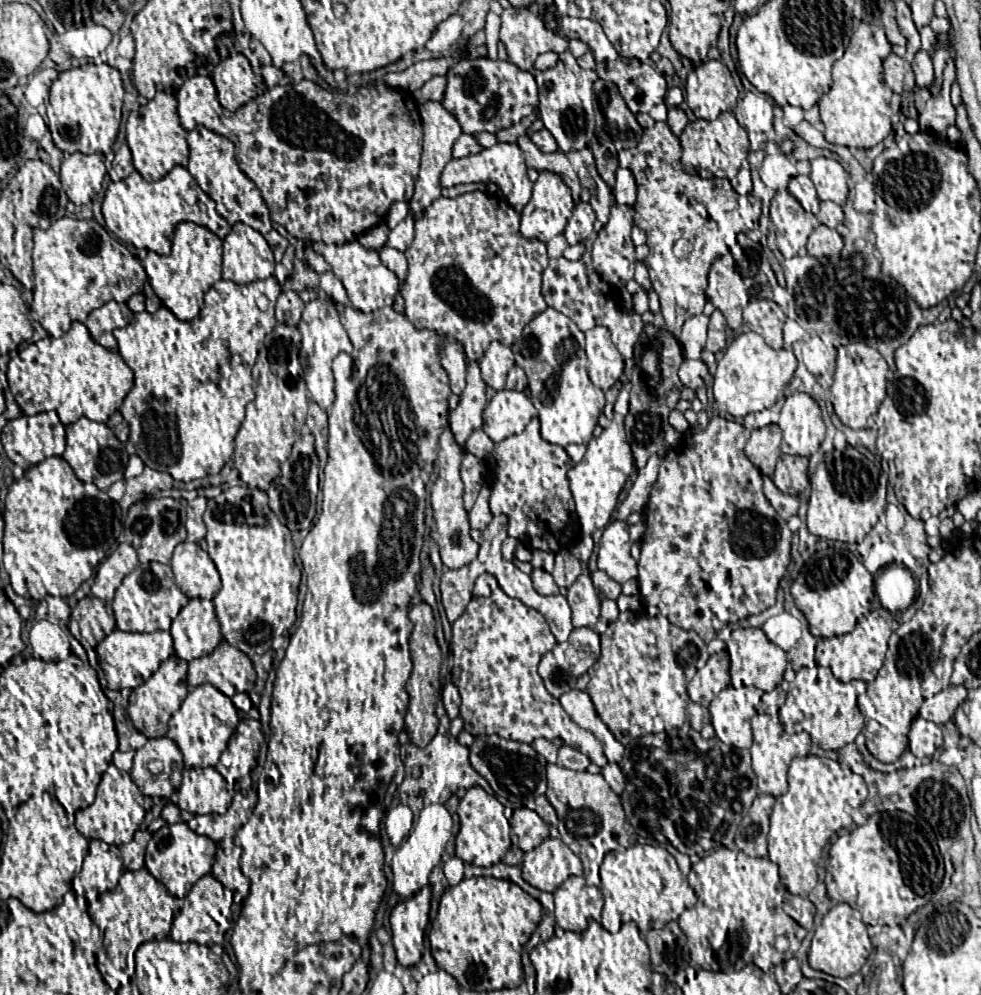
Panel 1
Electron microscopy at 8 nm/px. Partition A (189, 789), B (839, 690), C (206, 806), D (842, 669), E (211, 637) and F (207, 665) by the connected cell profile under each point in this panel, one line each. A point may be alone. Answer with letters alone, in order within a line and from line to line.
A C
B
D
E
F

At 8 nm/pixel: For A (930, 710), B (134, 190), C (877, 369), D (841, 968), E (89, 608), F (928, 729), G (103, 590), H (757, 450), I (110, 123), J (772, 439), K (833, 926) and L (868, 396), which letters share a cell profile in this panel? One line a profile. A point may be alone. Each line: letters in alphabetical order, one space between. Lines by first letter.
A
B
C L
D K
E
F
G
H J
I

